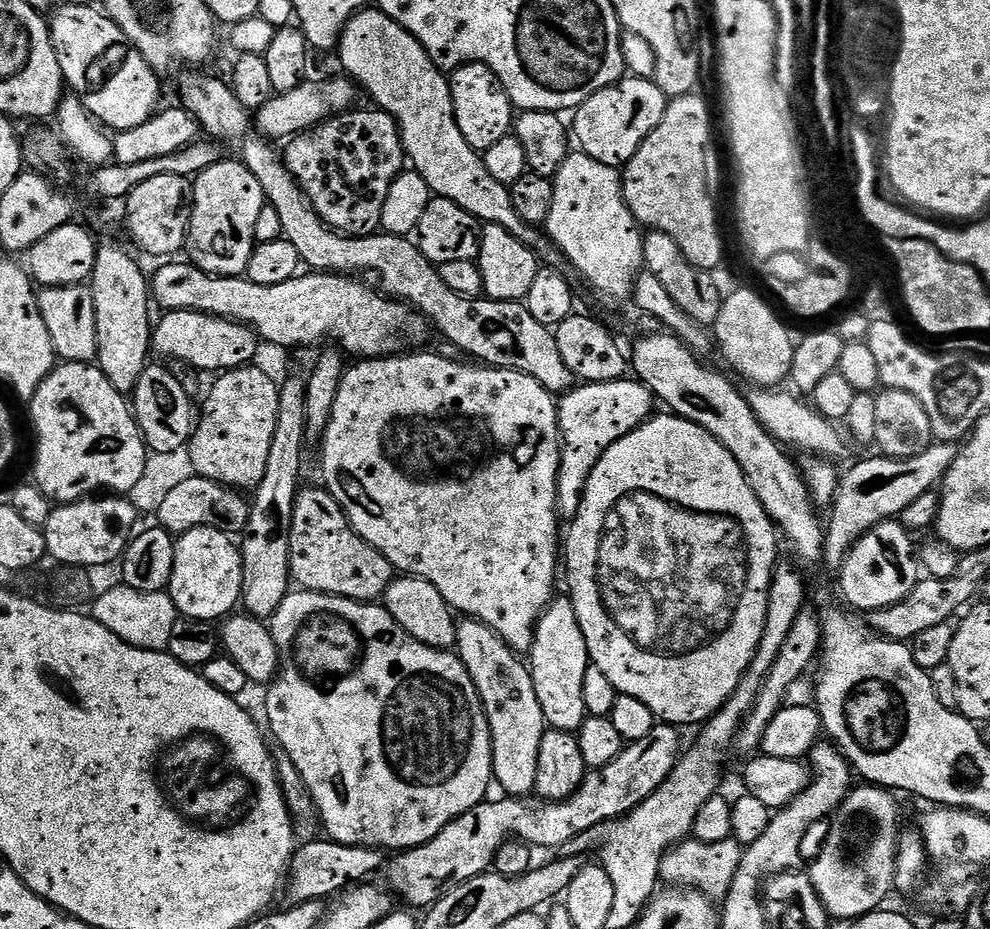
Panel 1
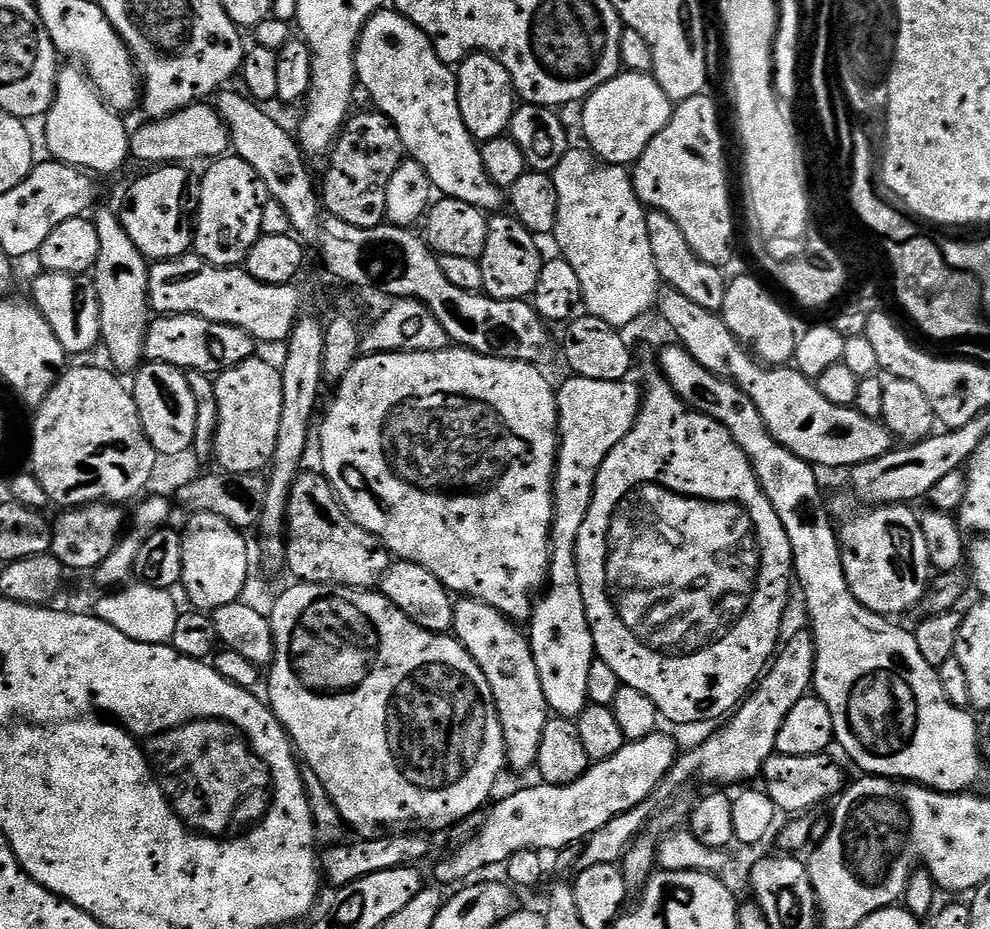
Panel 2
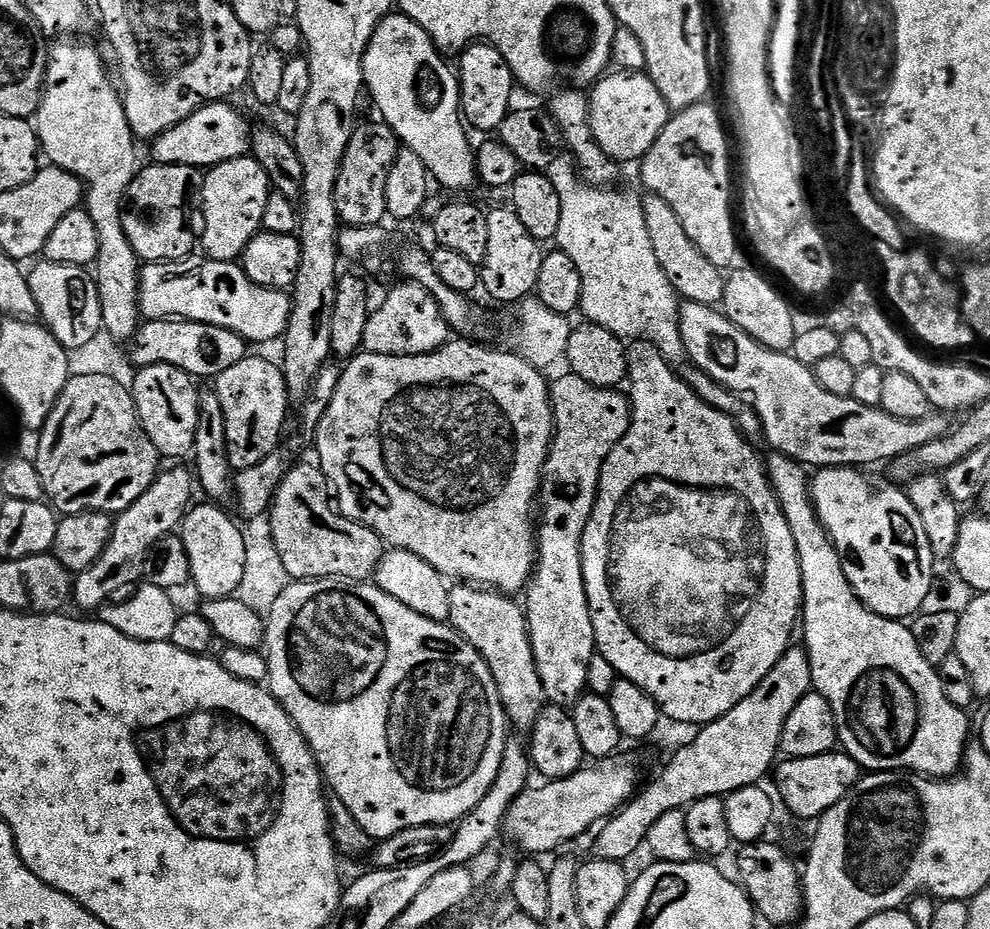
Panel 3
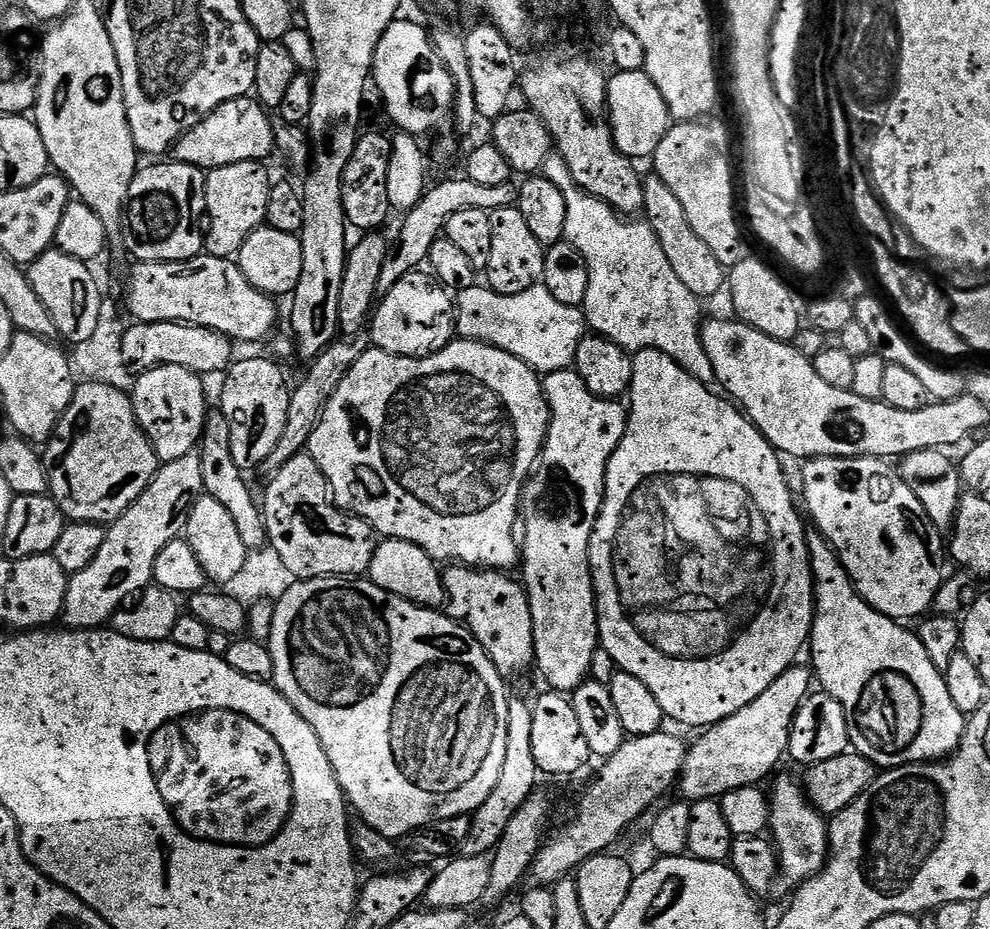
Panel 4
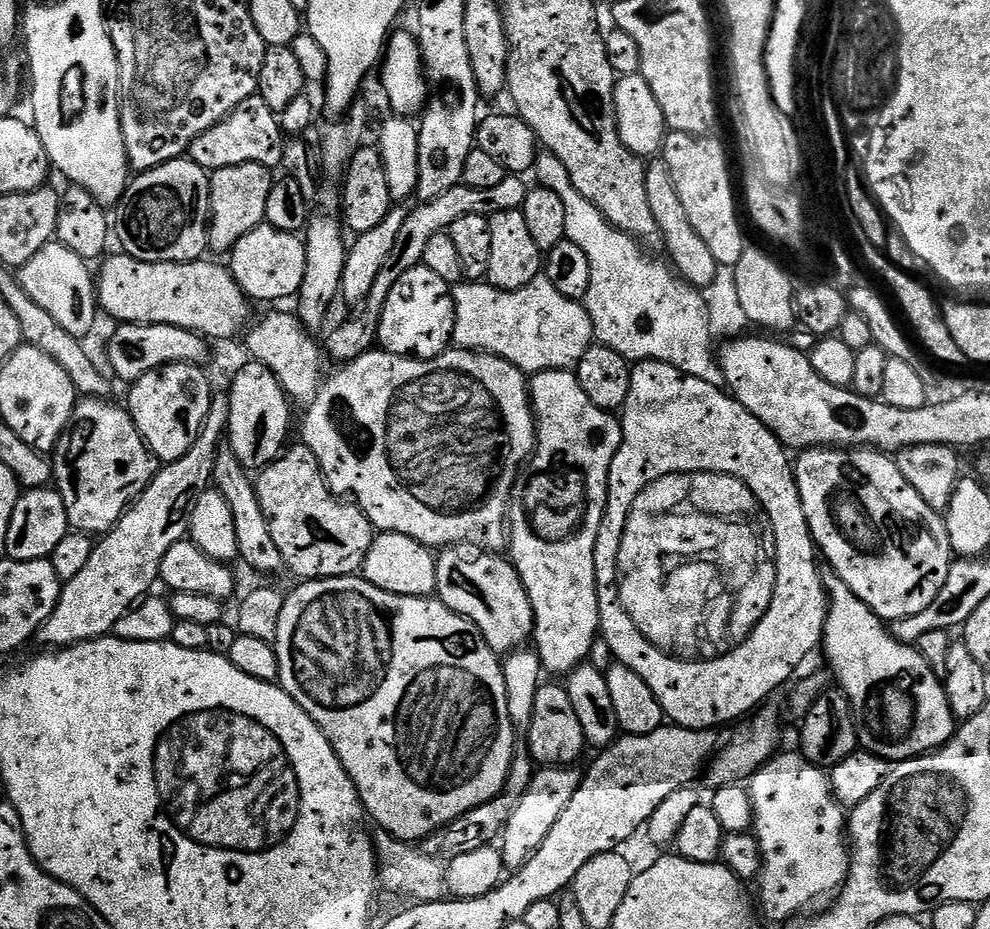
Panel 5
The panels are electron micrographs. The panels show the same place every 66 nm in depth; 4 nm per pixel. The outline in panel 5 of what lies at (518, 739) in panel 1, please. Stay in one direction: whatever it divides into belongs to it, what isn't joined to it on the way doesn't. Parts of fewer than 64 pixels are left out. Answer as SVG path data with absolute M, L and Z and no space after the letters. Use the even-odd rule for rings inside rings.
M444 550L436 556L436 590L435 595L454 614L466 618L482 634L486 646L497 654L515 652L525 647L533 639L536 619L530 606L530 598L518 570L511 559L500 557L500 554L476 554L471 560L463 556L460 550Z

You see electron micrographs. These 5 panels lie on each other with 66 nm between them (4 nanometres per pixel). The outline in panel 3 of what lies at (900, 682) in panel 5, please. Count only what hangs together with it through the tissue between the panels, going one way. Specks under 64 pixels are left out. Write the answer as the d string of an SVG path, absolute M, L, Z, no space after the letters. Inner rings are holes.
M779 454L767 457L766 467L768 481L782 506L782 514L786 514L786 522L798 546L804 595L802 644L808 649L813 689L820 692L822 698L830 702L830 710L834 710L839 747L869 773L902 772L923 774L929 778L957 775L970 739L969 713L954 706L950 698L946 698L939 671L932 668L926 658L922 658L922 650L918 650L918 642L914 642L911 627L907 623L888 620L877 612L871 612L856 596L844 573L838 550L832 545L832 539L816 513L809 469L789 456Z

